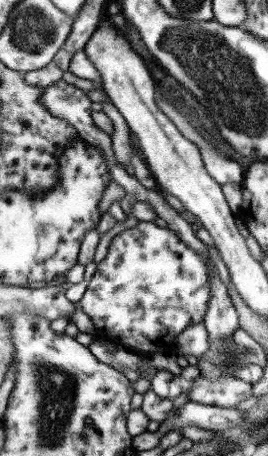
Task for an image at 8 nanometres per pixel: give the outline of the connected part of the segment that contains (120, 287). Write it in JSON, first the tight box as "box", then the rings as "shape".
{"box":[77,221,210,356],"shape":[[[138,221],[133,228],[124,229],[110,241],[105,258],[96,264],[94,275],[90,278],[90,282],[88,282],[84,294],[82,294],[82,297],[79,299],[80,301],[77,303],[78,307],[80,306],[82,313],[84,313],[92,322],[98,336],[117,347],[120,346],[125,349],[130,349],[142,356],[151,356],[158,353],[170,353],[176,346],[176,336],[178,336],[186,326],[192,326],[192,324],[203,322],[206,308],[208,308],[209,297],[210,281],[208,281],[208,269],[206,269],[206,264],[202,261],[202,257],[198,257],[198,254],[194,253],[194,250],[184,245],[184,243],[182,243],[167,227],[160,228],[155,225],[153,221]]]}

